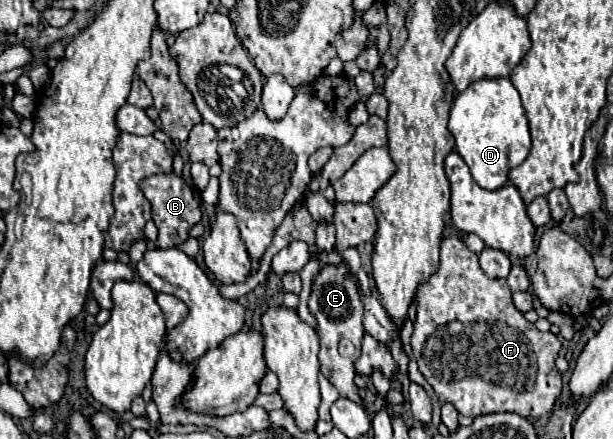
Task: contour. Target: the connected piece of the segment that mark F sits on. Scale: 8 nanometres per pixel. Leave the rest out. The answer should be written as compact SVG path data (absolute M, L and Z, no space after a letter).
M448 237L448 239L442 239L442 247L440 247L440 269L438 273L434 273L426 285L422 285L418 289L418 299L416 299L416 307L418 307L418 313L416 313L416 323L414 323L414 335L412 335L412 353L418 361L418 371L426 377L426 381L432 385L436 397L440 399L440 403L452 403L460 415L464 417L478 417L478 415L488 415L488 413L518 413L522 415L524 419L528 421L536 421L544 415L548 415L556 403L556 399L560 397L560 391L562 391L562 379L560 379L560 373L554 365L554 359L558 357L558 351L560 351L560 341L554 333L542 333L534 327L534 323L526 321L524 315L514 309L514 303L512 303L512 291L510 287L506 285L504 279L490 279L482 273L480 265L478 265L478 255L472 253L458 237Z

